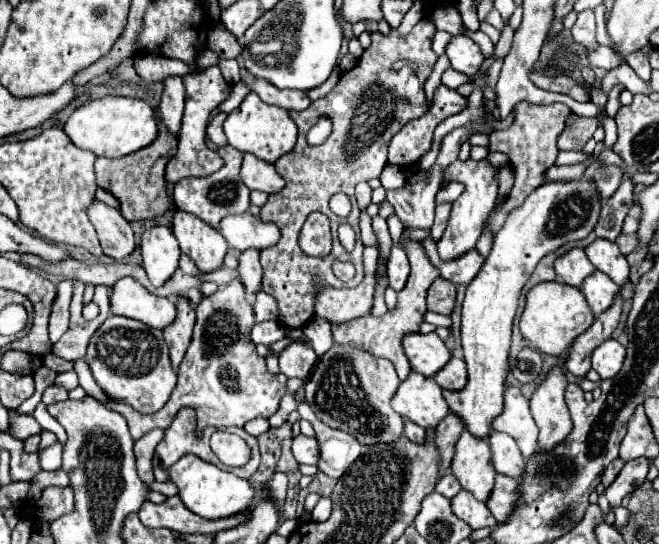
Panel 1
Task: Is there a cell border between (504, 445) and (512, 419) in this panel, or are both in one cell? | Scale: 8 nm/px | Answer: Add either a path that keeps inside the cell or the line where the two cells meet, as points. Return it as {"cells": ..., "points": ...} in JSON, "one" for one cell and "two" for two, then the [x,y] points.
{"cells":"two","points":[[493,430],[513,437],[527,461]]}

